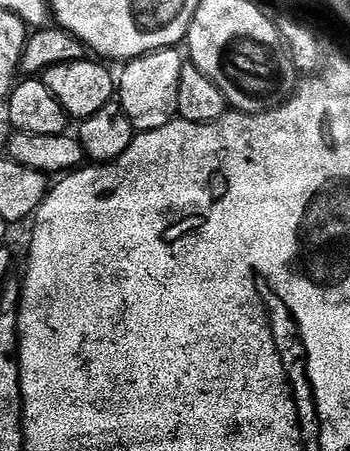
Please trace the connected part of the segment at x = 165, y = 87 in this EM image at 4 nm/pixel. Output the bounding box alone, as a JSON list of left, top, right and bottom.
[116,49,184,132]

